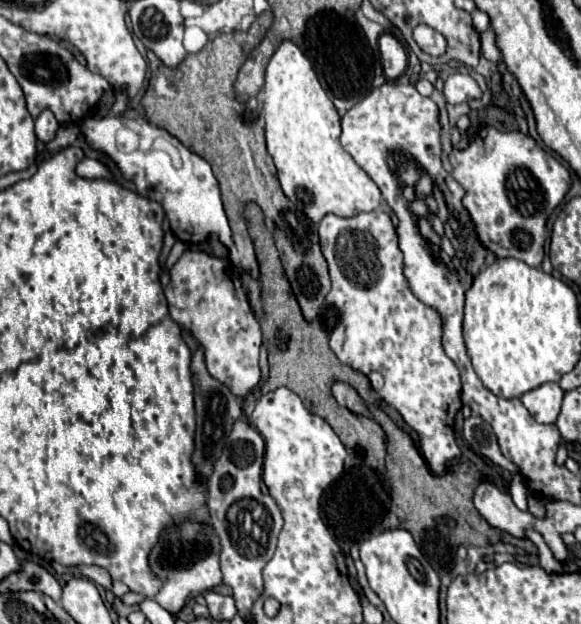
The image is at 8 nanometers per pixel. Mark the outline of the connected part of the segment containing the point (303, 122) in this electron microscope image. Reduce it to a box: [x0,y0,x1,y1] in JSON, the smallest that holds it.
[247,41,382,223]

